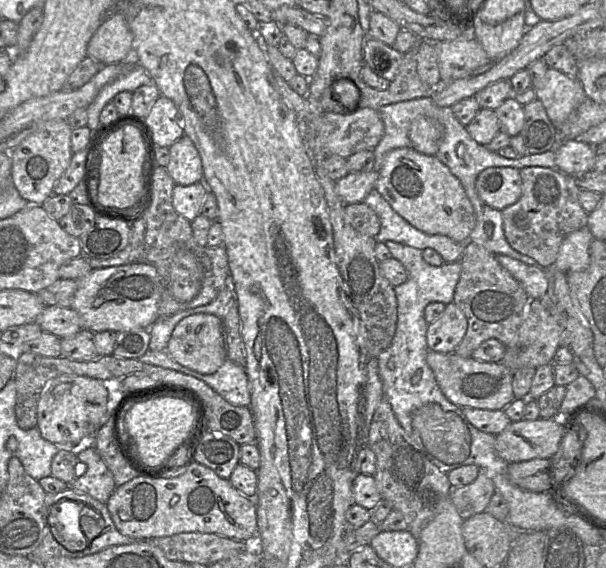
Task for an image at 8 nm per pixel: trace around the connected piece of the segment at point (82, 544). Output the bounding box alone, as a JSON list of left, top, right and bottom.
[47,500,92,552]

